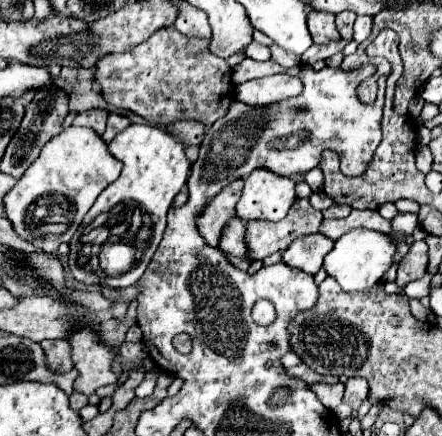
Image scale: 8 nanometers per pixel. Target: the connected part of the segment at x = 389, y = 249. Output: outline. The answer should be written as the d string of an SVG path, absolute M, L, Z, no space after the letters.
M351 230L345 236L341 236L335 242L335 248L325 256L323 268L327 270L329 276L333 276L343 290L357 292L357 290L367 290L373 284L377 284L383 274L389 270L395 254L395 244L391 242L391 236L373 232L373 230Z

